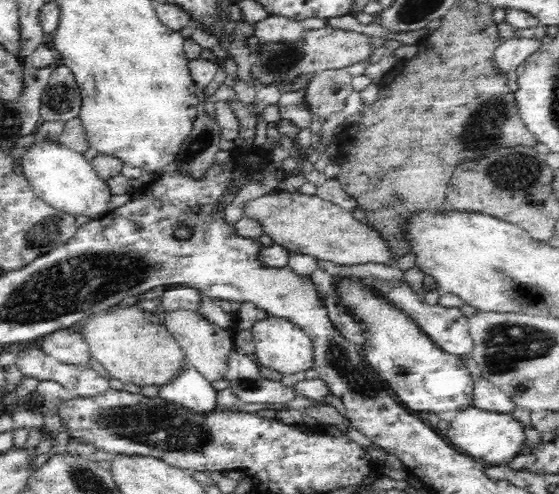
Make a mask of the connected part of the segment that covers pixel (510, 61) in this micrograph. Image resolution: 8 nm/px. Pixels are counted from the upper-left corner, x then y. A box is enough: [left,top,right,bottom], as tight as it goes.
[492,38,541,73]

